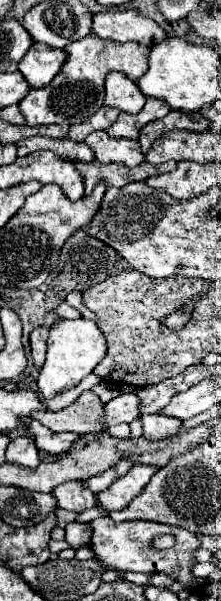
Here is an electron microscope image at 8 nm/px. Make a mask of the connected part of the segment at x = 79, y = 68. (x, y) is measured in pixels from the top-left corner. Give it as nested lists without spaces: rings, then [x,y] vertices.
[[[91,32],[85,38],[67,44],[63,50],[67,52],[67,62],[61,66],[59,74],[51,80],[51,84],[39,90],[29,90],[27,98],[19,102],[21,114],[25,116],[29,126],[45,126],[45,124],[71,126],[75,122],[83,122],[103,106],[103,86],[105,86],[105,76],[109,72],[113,70],[123,72],[127,78],[135,82],[147,70],[149,48],[139,46],[135,42],[117,44],[111,40],[101,40]]]

